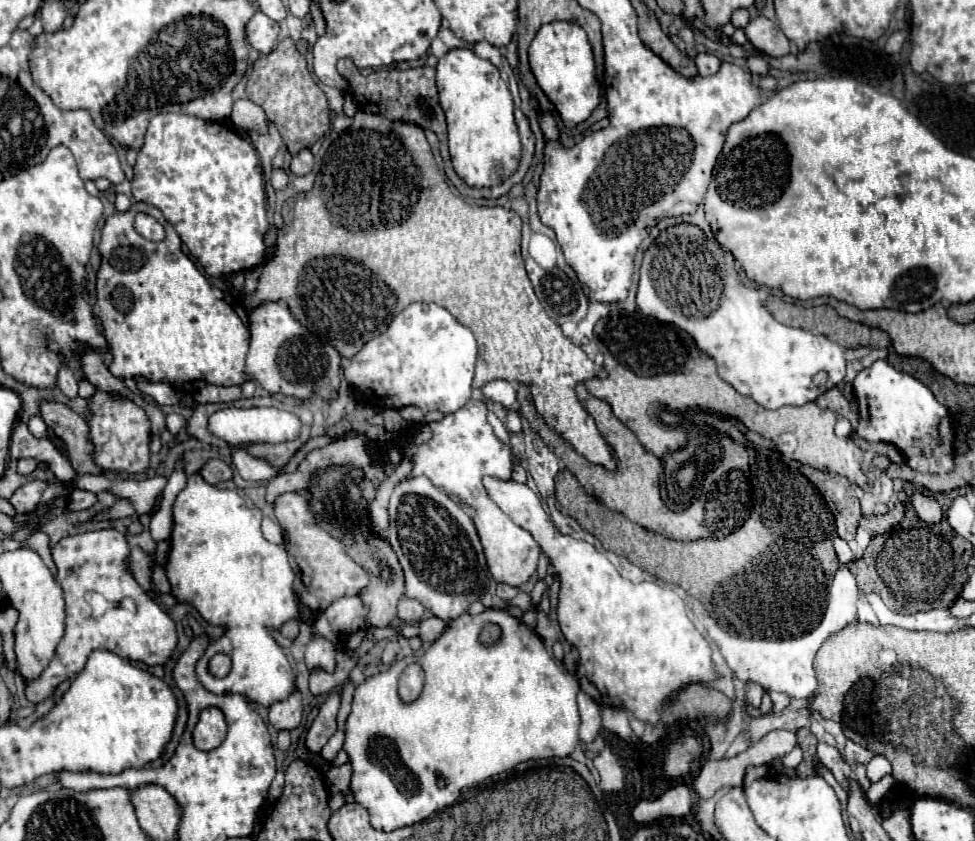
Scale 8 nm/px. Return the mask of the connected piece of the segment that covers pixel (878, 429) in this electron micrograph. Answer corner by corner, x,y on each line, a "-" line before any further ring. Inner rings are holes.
875,361
853,381
859,401
857,435
867,441
885,441
899,447
907,463
921,473
947,473
953,469
953,429
947,409
937,403
933,393
917,379
895,371
887,361
-
935,417
939,437
935,437

